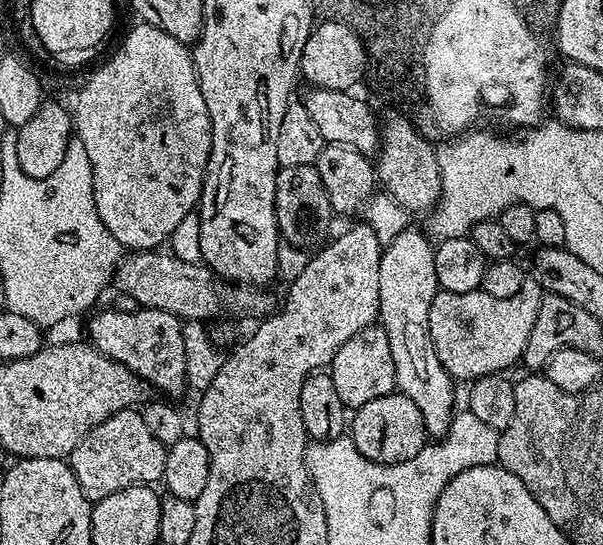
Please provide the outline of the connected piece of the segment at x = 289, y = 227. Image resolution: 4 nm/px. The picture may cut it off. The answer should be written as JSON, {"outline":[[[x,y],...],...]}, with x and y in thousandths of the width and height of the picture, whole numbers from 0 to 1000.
{"outline":[[[522,301],[461,308],[454,382],[461,400],[461,422],[483,451],[496,457],[527,457],[549,437],[547,402],[556,400],[556,391],[547,382],[544,347],[537,347],[537,332],[531,332],[531,317]]]}

